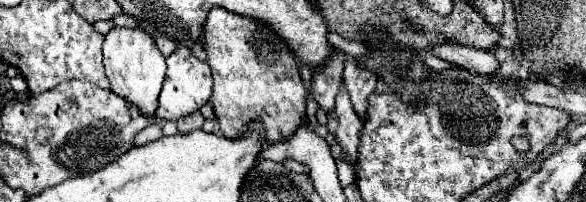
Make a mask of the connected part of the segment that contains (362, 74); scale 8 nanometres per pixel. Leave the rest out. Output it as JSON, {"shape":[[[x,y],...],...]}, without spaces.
{"shape":[[[346,56],[344,62],[344,86],[350,94],[352,108],[360,120],[366,120],[366,108],[368,108],[368,96],[376,88],[376,74],[368,70],[360,70],[352,56]]]}

